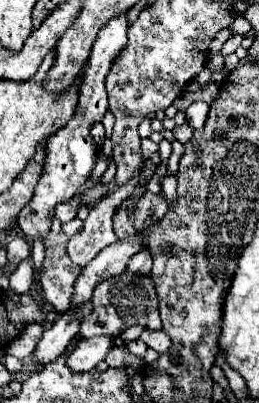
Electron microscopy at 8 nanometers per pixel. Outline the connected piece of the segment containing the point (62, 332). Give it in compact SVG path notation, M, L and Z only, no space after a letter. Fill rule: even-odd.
M74 304L66 314L62 314L62 318L48 330L44 330L44 336L34 352L34 362L36 364L50 364L54 362L64 350L66 346L78 336L80 330L80 320L74 316L78 304Z

